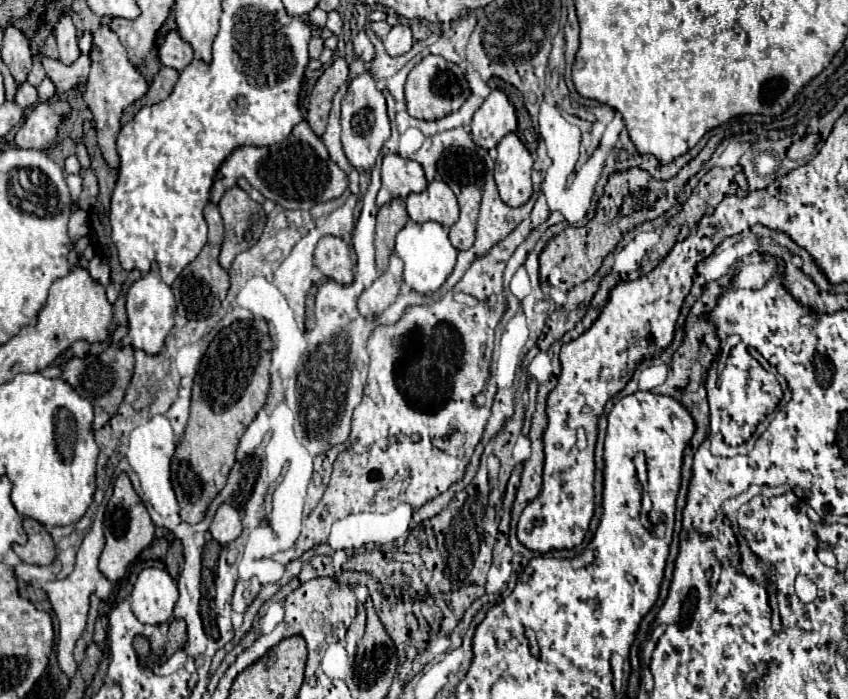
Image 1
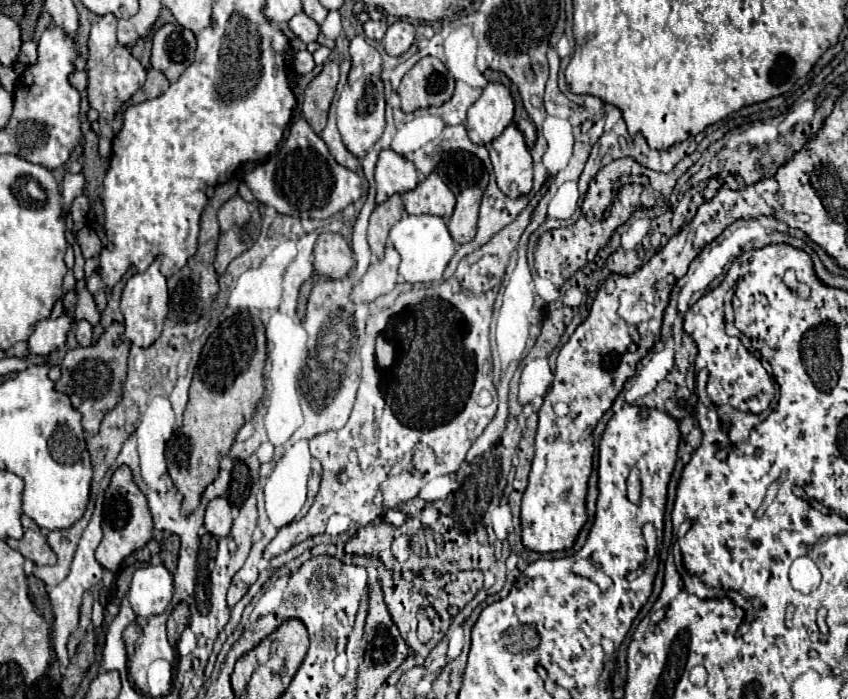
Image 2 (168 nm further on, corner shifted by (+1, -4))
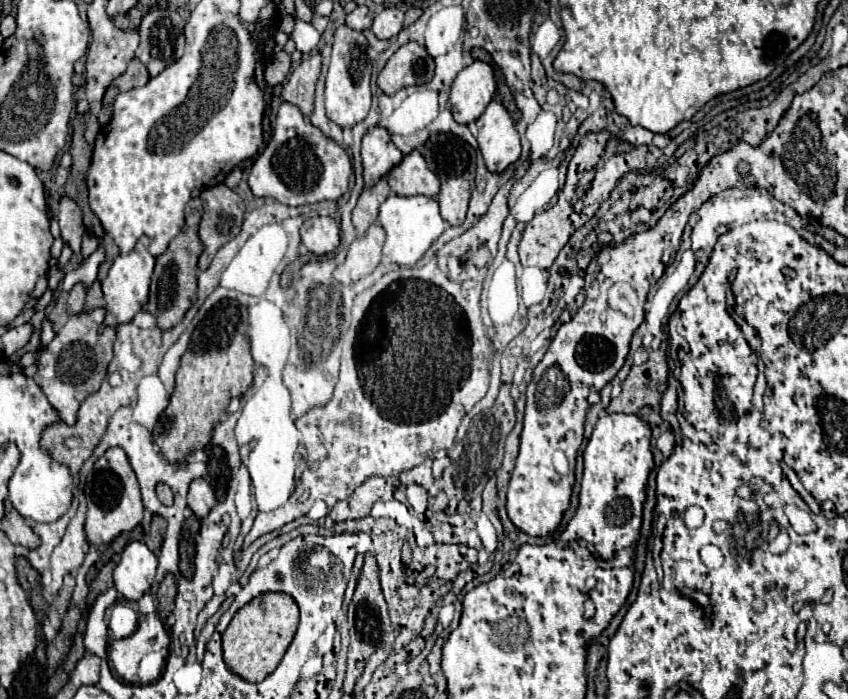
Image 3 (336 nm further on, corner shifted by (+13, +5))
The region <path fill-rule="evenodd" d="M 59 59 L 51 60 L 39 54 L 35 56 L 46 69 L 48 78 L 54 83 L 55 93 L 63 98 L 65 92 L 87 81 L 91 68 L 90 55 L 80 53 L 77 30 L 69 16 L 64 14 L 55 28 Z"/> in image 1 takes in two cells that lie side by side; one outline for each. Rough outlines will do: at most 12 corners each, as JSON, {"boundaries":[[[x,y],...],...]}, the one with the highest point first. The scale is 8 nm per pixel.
{"boundaries":[[[64,14],[55,28],[62,64],[81,56],[77,30]],[[41,54],[48,78],[61,98],[71,88],[87,81],[90,55],[62,64]]]}

